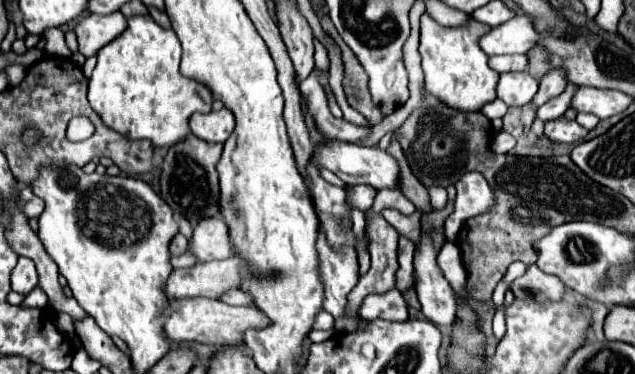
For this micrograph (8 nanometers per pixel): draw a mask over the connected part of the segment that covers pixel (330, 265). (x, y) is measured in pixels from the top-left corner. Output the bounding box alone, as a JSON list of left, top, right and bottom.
[318,231,360,319]

